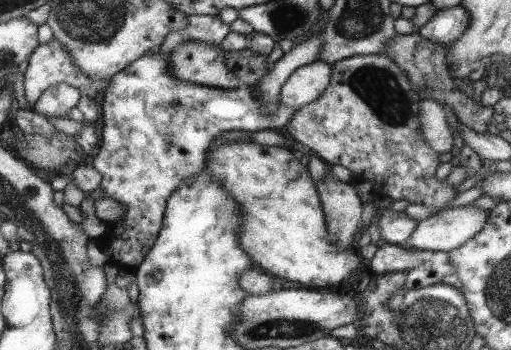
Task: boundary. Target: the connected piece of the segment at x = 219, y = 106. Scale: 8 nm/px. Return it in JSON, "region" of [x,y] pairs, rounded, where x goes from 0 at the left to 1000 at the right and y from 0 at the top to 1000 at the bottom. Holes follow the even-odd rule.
{"region":[[[299,143],[282,149],[252,191],[223,211],[211,229],[200,277],[200,380],[196,426],[180,460],[180,477],[196,500],[190,537],[205,569],[227,574],[245,594],[235,629],[204,637],[205,663],[186,680],[190,706],[209,737],[209,749],[233,771],[266,774],[299,706],[309,663],[315,660],[323,586],[335,554],[360,526],[364,511],[380,511],[401,477],[401,440],[419,397],[436,377],[505,377],[513,371],[556,374],[568,337],[583,311],[556,306],[544,289],[544,311],[532,329],[517,329],[513,306],[497,277],[497,249],[476,243],[454,254],[421,251],[348,229],[333,217],[325,154],[301,154]],[[221,643],[239,643],[239,666],[225,671]]]}

